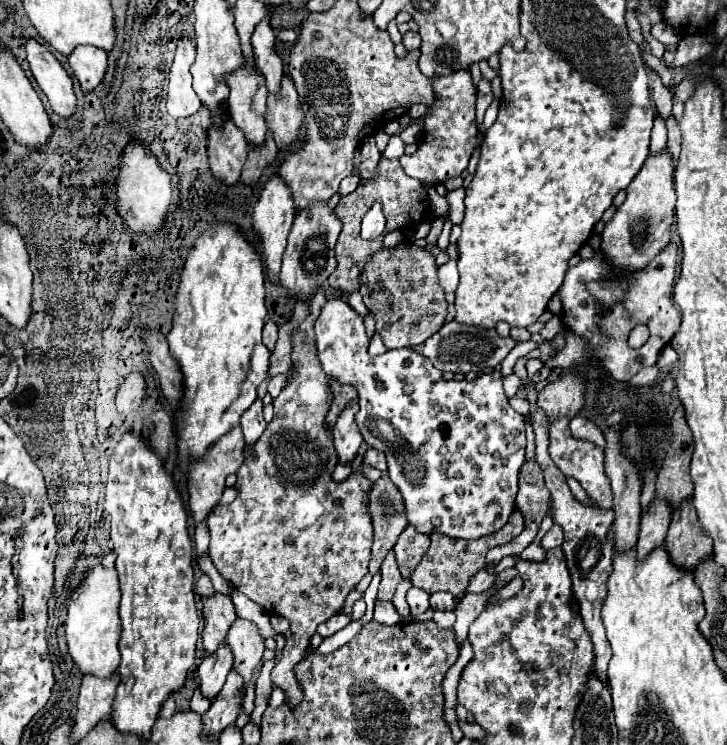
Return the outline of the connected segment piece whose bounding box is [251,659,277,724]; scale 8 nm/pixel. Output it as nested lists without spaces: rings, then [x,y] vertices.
[[[276,659],[267,661],[263,664],[262,669],[260,671],[255,688],[256,693],[255,707],[251,713],[252,723],[260,724],[262,714],[268,707],[268,698],[272,692],[271,671],[276,665],[276,663],[277,663]]]

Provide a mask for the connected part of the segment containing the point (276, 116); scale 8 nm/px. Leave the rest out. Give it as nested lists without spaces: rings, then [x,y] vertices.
[[[290,77],[282,79],[278,95],[268,95],[268,129],[274,133],[278,149],[290,147],[298,139],[300,125],[304,123],[304,113],[300,109],[298,93]]]

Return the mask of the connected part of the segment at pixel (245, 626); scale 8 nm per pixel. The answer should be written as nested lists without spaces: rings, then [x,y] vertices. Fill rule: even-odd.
[[[236,619],[232,629],[228,631],[226,643],[230,645],[234,655],[234,671],[244,679],[242,691],[246,691],[254,667],[262,661],[264,639],[258,635],[258,629],[252,621]]]

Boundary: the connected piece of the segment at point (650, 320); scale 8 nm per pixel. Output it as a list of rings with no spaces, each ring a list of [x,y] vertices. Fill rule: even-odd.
[[[668,243],[668,247],[644,271],[638,271],[636,275],[630,277],[632,281],[630,291],[620,303],[612,305],[608,311],[598,311],[596,303],[586,291],[586,281],[602,279],[606,275],[610,275],[610,267],[602,261],[600,251],[596,251],[592,259],[582,259],[576,267],[570,267],[566,271],[564,283],[558,291],[564,305],[564,325],[572,327],[572,331],[576,333],[578,331],[584,333],[584,337],[592,341],[604,367],[610,371],[612,379],[628,381],[644,367],[644,363],[656,365],[658,353],[680,327],[680,311],[672,303],[672,287],[676,281],[676,245]],[[640,323],[650,329],[650,337],[646,345],[642,345],[640,349],[632,349],[628,347],[626,339],[628,339],[628,333]]]

